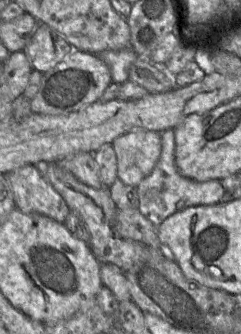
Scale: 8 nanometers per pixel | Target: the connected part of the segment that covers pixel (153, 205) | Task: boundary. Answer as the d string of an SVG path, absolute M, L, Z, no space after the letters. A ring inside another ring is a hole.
M165 130L160 133L160 136L162 142L160 158L150 175L136 187L139 197L139 212L156 227L160 226L168 217L186 208L219 204L225 195L225 189L219 180L197 182L182 176L175 164L174 130Z

